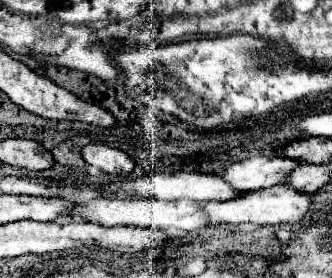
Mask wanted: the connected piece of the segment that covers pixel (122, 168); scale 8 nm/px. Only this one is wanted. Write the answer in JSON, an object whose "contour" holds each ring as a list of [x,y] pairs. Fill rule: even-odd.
{"contour":[[[88,144],[82,148],[82,158],[100,168],[110,176],[128,176],[134,168],[132,158],[128,158],[122,150],[110,148],[106,144]]]}

